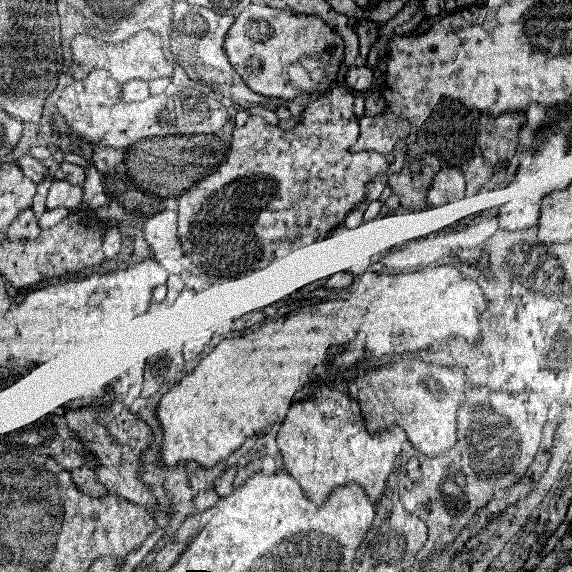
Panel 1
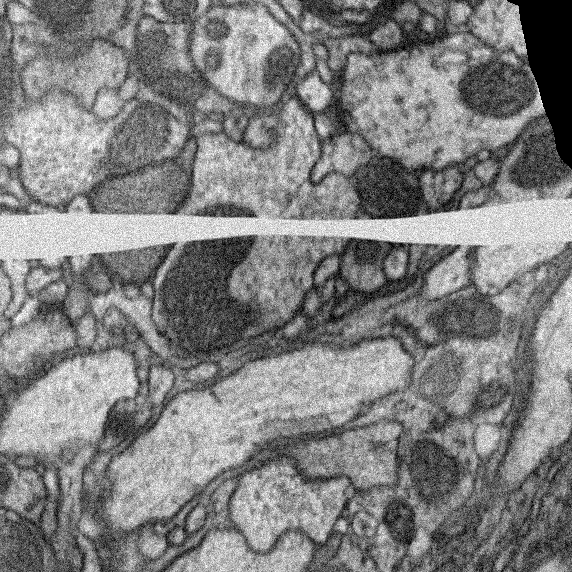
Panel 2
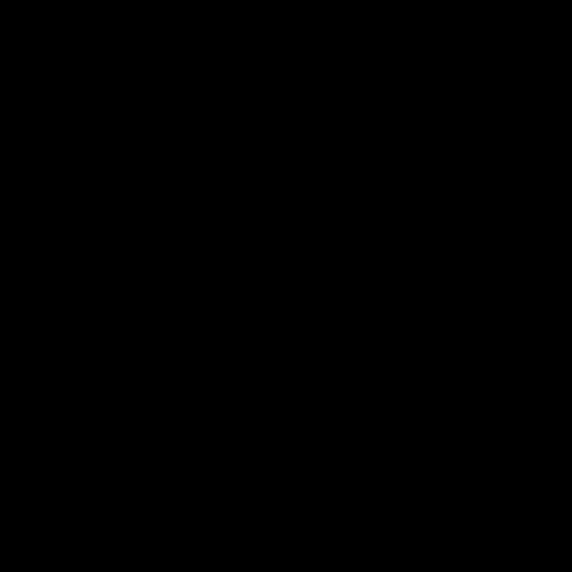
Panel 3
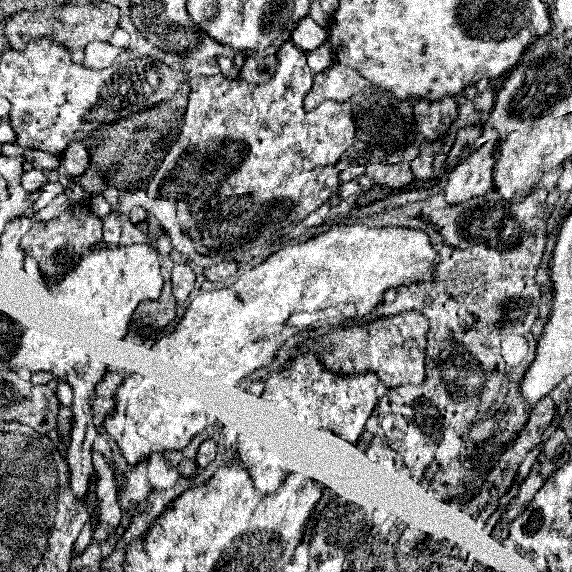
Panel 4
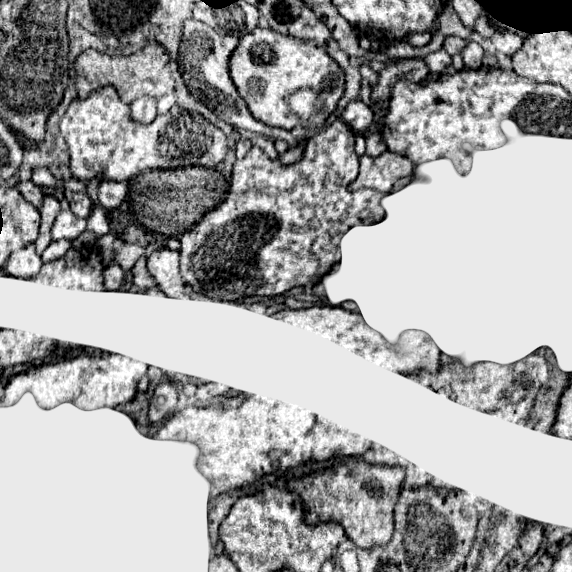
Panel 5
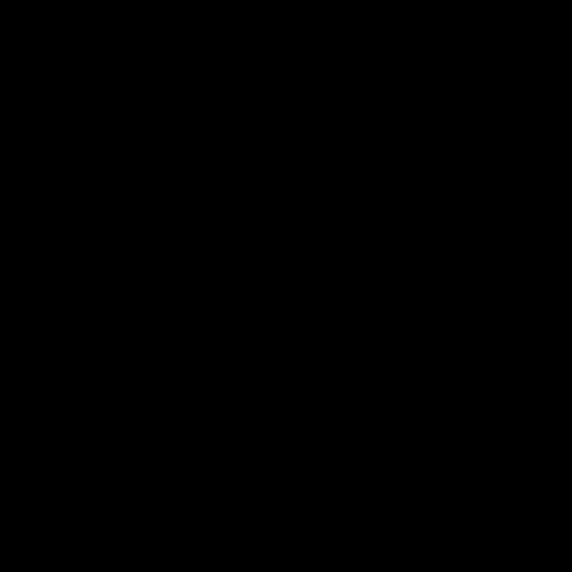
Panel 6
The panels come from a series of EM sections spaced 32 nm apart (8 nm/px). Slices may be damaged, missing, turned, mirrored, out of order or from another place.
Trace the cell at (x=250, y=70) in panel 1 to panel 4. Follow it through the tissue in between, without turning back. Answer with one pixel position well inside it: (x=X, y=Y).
(x=244, y=4)

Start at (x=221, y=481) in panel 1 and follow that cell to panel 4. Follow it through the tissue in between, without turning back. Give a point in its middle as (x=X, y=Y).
(x=207, y=452)

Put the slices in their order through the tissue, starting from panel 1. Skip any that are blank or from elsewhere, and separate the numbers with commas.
1, 5, 2, 4

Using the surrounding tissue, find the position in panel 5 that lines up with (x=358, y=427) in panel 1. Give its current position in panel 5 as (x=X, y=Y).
(x=299, y=522)

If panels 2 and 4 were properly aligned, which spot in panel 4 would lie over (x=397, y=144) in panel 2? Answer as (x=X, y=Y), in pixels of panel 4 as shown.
(x=391, y=74)

